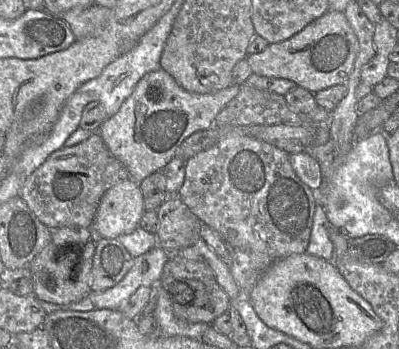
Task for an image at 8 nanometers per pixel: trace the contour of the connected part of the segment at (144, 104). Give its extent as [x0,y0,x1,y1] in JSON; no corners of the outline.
[98,69,240,184]

